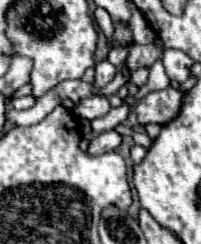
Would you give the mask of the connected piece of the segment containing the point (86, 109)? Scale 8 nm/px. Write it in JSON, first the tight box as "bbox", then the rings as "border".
{"bbox":[74,97,110,121],"border":[[[86,97],[86,99],[80,99],[74,107],[78,111],[80,117],[88,119],[88,121],[94,121],[94,119],[100,119],[104,117],[108,111],[110,111],[110,103],[106,97]]]}

